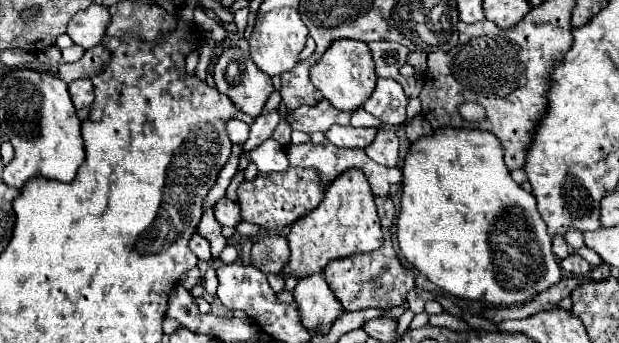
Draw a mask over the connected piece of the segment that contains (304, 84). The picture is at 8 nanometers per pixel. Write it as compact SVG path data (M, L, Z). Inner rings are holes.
M299 61L291 71L281 75L281 97L289 109L301 105L315 105L321 99L321 91L309 79L311 61Z

